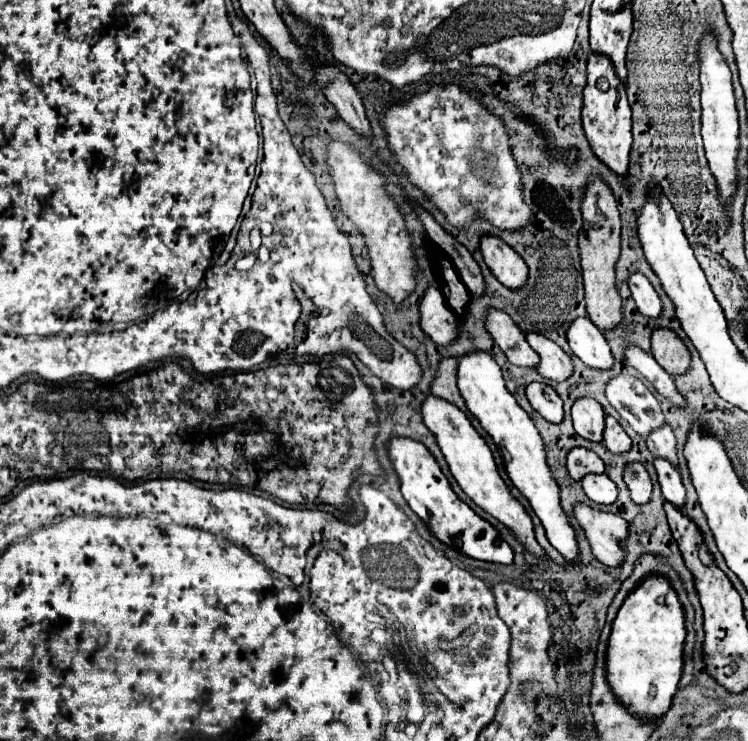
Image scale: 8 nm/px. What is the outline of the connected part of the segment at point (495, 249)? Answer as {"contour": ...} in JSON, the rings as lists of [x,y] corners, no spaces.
{"contour":[[[486,235],[480,241],[480,249],[482,249],[488,269],[504,287],[508,287],[512,291],[524,287],[524,283],[528,279],[528,267],[524,263],[524,259],[512,247],[508,247],[498,237]]]}

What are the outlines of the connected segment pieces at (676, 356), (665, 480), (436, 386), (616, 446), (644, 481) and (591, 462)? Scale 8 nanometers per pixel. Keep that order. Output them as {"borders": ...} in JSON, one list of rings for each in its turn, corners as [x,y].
{"borders":[[[[656,329],[652,333],[652,355],[670,375],[684,375],[690,367],[688,347],[668,329]]],[[[656,459],[654,463],[656,471],[658,471],[658,479],[660,479],[660,487],[662,487],[662,495],[668,503],[672,503],[674,507],[682,509],[686,503],[686,489],[682,485],[680,473],[676,471],[676,467],[672,463],[668,463],[666,459]]],[[[448,357],[448,359],[442,359],[440,361],[440,367],[438,367],[438,375],[432,383],[432,395],[440,397],[440,399],[446,399],[448,403],[454,403],[458,409],[462,409],[470,421],[478,427],[478,421],[476,417],[472,417],[472,413],[468,413],[466,405],[464,405],[464,399],[458,391],[458,385],[456,385],[456,367],[458,367],[458,361]]],[[[606,417],[606,431],[604,431],[604,447],[612,453],[624,453],[630,451],[630,437],[620,427],[620,423],[614,417]]],[[[640,463],[628,465],[628,469],[624,471],[624,481],[626,481],[626,485],[630,489],[630,495],[632,495],[632,501],[636,505],[644,505],[644,503],[650,501],[652,481],[650,481],[648,471]]],[[[576,447],[568,453],[568,473],[574,481],[580,481],[588,473],[604,473],[604,463],[594,451]]]]}

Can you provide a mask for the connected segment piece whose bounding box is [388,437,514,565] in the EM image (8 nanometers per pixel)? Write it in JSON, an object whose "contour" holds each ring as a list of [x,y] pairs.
{"contour":[[[396,437],[388,443],[388,451],[390,451],[390,459],[394,463],[394,469],[400,477],[402,495],[404,495],[406,503],[426,523],[426,527],[438,541],[442,541],[444,545],[454,547],[454,549],[462,551],[464,555],[478,559],[478,561],[490,561],[490,563],[502,563],[502,565],[512,563],[514,551],[510,549],[510,545],[500,539],[498,531],[488,521],[478,517],[464,501],[458,499],[458,495],[452,491],[448,479],[446,479],[446,475],[442,473],[442,469],[438,467],[434,457],[422,443],[404,439],[404,437]]]}

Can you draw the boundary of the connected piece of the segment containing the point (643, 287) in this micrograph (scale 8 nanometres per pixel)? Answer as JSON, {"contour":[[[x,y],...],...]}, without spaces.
{"contour":[[[634,273],[634,275],[630,275],[628,285],[630,285],[632,297],[638,305],[638,311],[644,317],[658,319],[662,315],[662,301],[660,301],[656,289],[652,287],[652,283],[642,273]]]}

